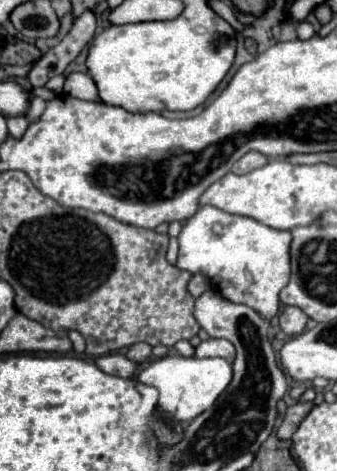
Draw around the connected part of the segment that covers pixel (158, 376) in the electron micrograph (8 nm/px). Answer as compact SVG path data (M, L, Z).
M165 356L153 360L147 368L137 374L137 380L159 390L157 410L173 418L175 422L191 422L201 412L213 406L219 394L231 382L231 362L223 358L185 358L185 356Z

